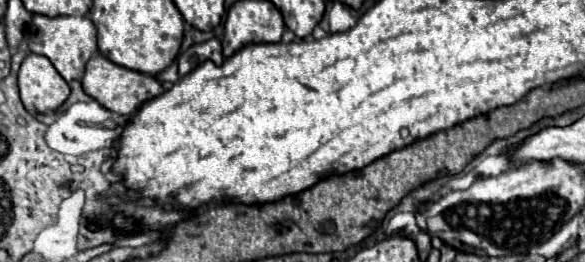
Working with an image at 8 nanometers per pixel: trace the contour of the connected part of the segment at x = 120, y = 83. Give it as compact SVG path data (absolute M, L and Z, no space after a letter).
M101 54L87 62L87 70L83 74L81 84L83 84L83 90L91 98L95 98L101 106L105 106L111 112L123 114L123 116L131 116L143 102L147 102L147 100L165 92L165 88L161 86L161 82L157 78L153 78L149 74L129 70L129 68L123 68L123 66L117 66Z

